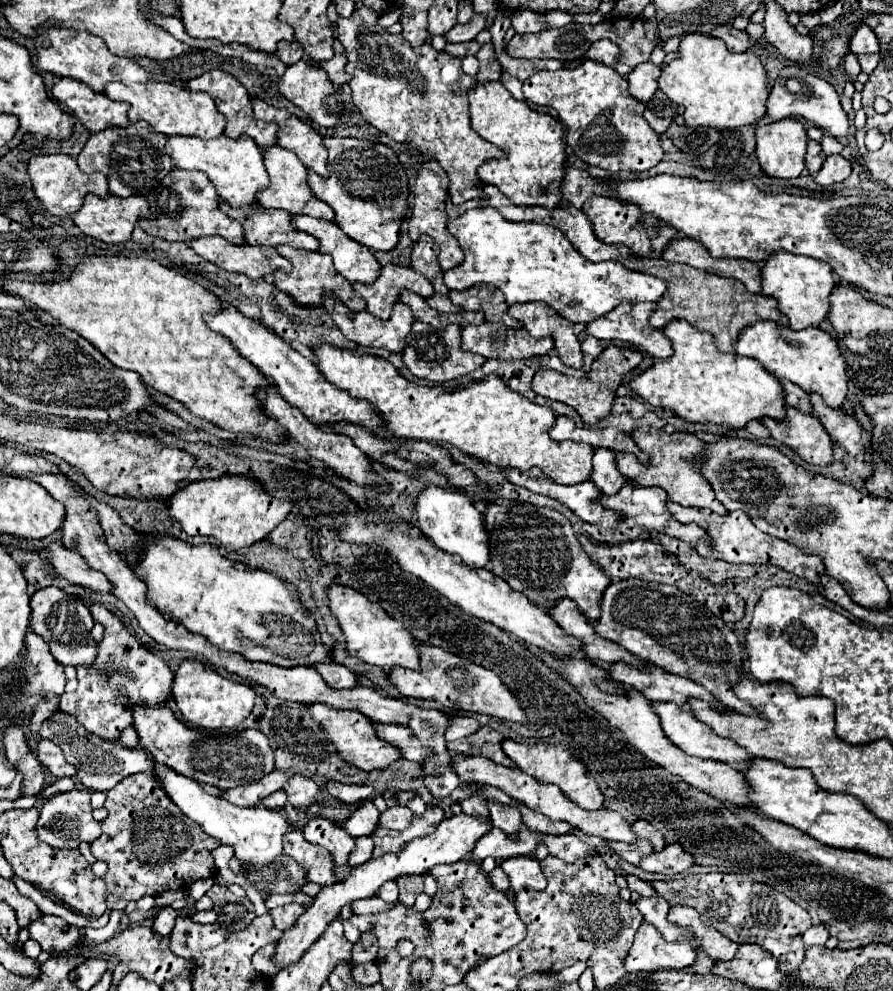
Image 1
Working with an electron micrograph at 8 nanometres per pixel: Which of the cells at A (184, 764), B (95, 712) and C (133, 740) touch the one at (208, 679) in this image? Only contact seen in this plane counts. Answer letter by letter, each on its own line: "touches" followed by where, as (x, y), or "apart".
A: touches (210, 730)
B: touches (172, 684)
C: apart

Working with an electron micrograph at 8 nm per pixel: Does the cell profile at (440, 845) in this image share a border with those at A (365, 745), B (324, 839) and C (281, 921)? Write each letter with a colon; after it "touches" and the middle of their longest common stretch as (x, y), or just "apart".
A: apart
B: touches (344, 877)
C: touches (295, 921)

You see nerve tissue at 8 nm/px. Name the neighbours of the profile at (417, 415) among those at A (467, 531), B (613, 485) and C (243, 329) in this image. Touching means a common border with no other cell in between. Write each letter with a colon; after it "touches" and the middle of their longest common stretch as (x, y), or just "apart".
A: apart
B: touches (591, 463)
C: touches (350, 393)

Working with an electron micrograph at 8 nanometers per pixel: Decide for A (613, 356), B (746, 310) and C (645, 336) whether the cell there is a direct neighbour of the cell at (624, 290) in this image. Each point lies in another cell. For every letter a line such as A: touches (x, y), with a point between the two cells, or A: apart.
A: apart
B: touches (663, 293)
C: touches (616, 307)

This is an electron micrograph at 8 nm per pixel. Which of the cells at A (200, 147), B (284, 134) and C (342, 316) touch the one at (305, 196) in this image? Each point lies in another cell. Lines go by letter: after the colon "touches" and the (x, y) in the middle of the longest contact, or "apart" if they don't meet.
A: touches (267, 176)
B: touches (295, 155)
C: apart

